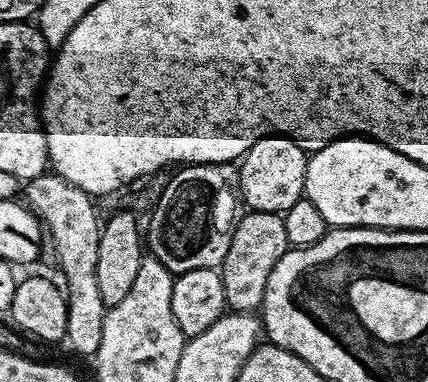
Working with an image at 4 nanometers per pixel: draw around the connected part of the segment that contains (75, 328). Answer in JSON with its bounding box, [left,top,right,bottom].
[22,173,105,356]

